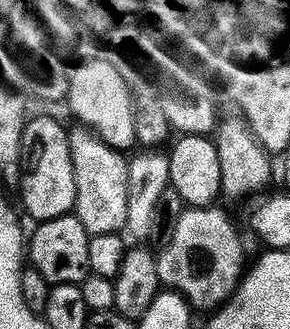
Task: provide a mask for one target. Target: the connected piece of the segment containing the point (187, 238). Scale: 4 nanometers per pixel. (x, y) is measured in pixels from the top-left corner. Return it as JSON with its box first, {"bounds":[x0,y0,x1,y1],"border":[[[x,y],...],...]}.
{"bounds":[156,206,245,313],"border":[[[185,206],[174,228],[170,245],[156,255],[161,288],[177,291],[197,312],[211,313],[236,292],[236,284],[245,270],[244,243],[232,219],[220,208]]]}

